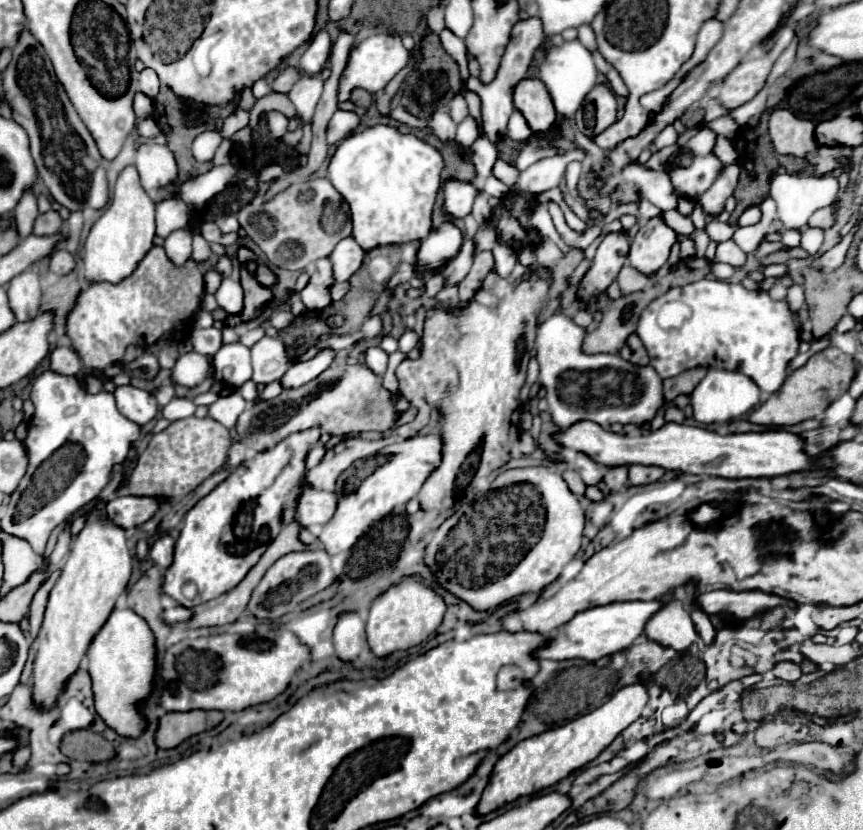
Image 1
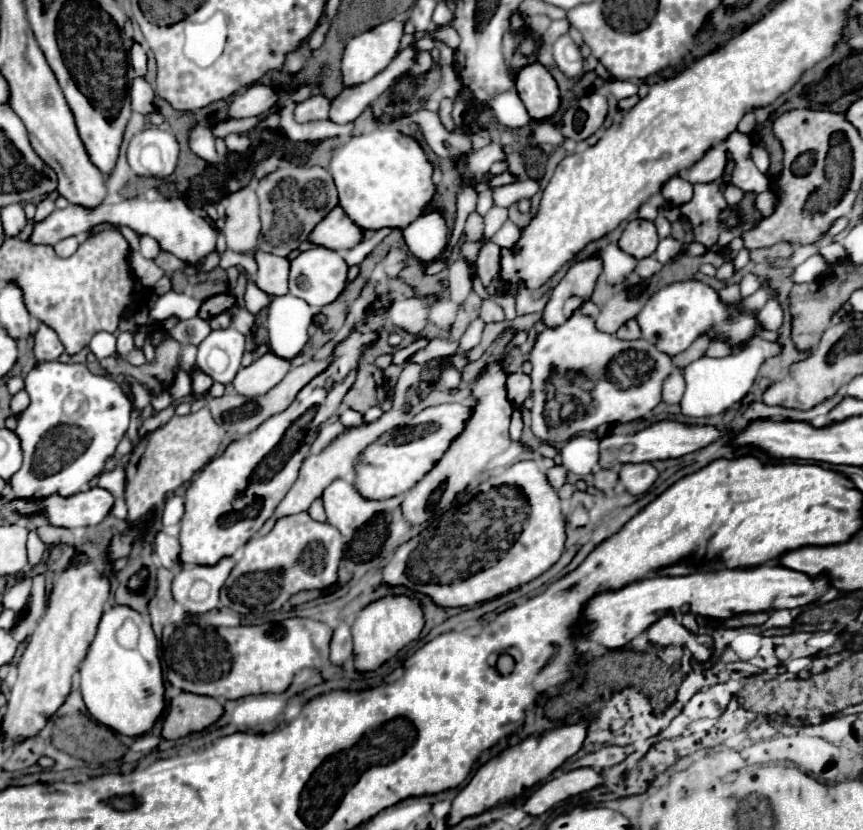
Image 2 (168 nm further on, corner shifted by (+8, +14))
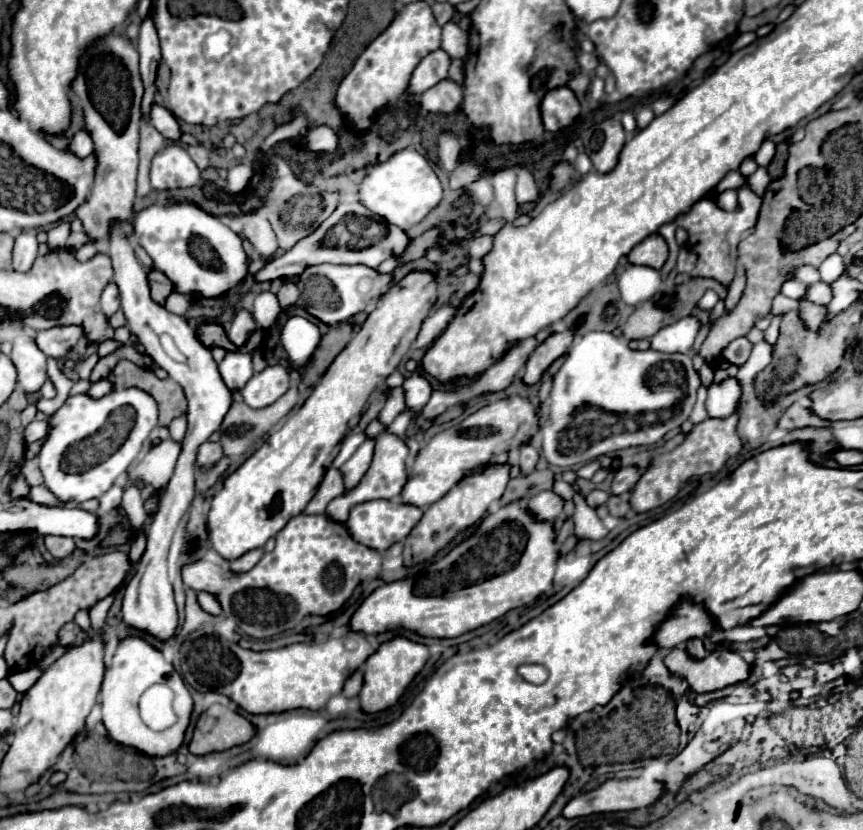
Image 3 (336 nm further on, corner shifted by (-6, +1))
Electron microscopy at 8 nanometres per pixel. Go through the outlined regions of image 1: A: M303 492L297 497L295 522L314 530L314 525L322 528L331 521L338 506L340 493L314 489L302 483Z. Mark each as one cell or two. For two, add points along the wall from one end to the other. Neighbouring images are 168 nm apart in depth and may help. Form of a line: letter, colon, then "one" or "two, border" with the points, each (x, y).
A: one

